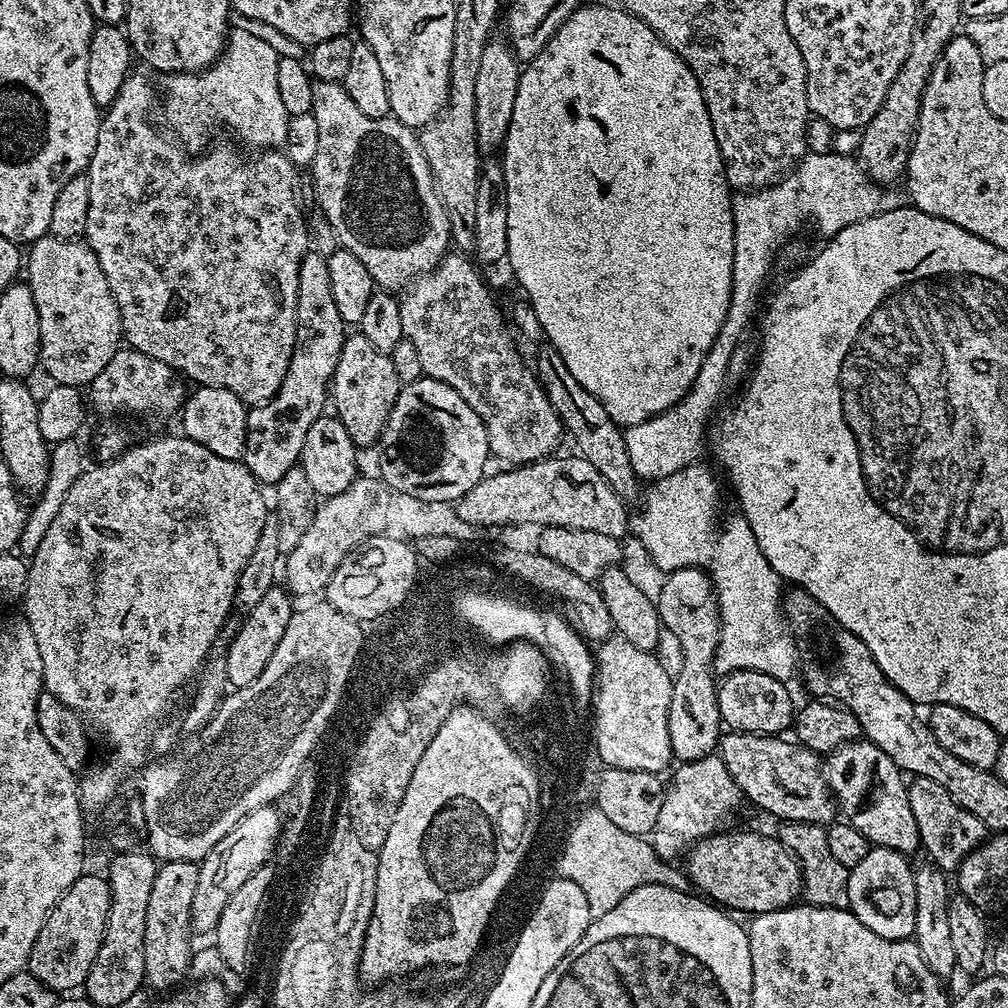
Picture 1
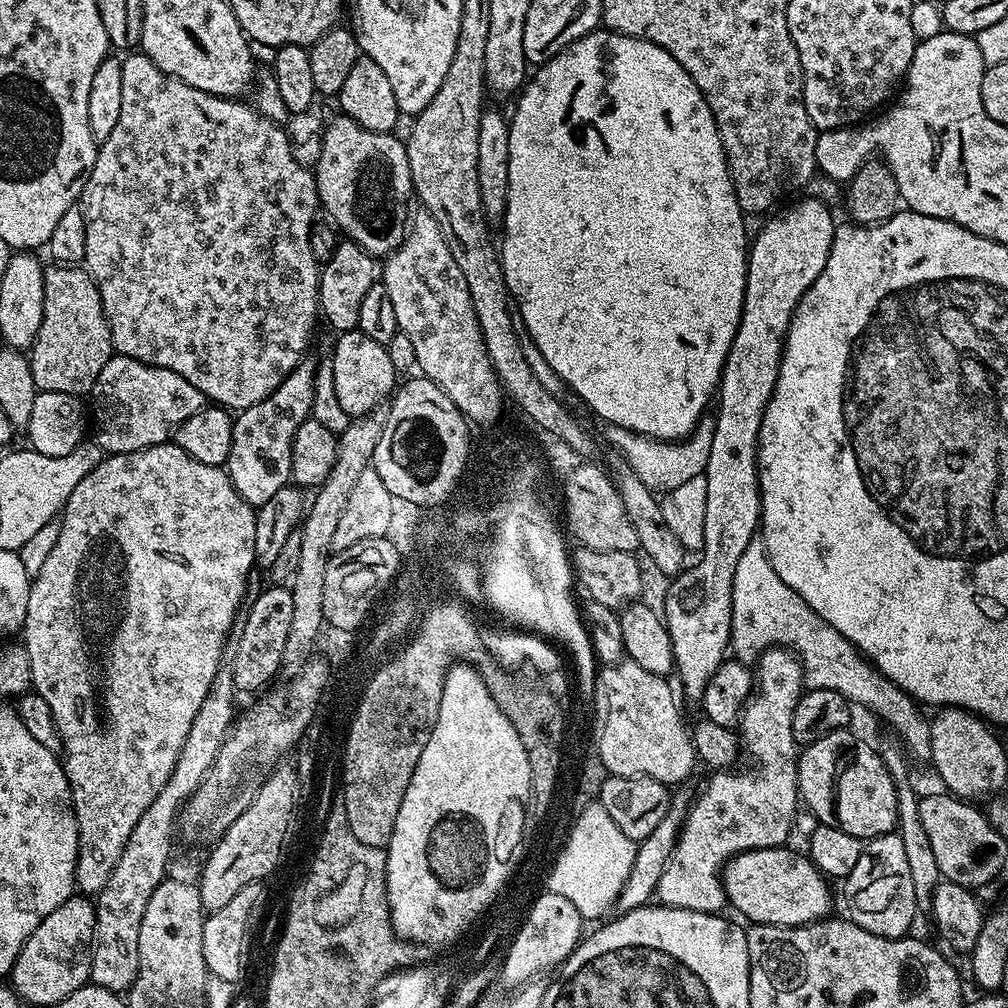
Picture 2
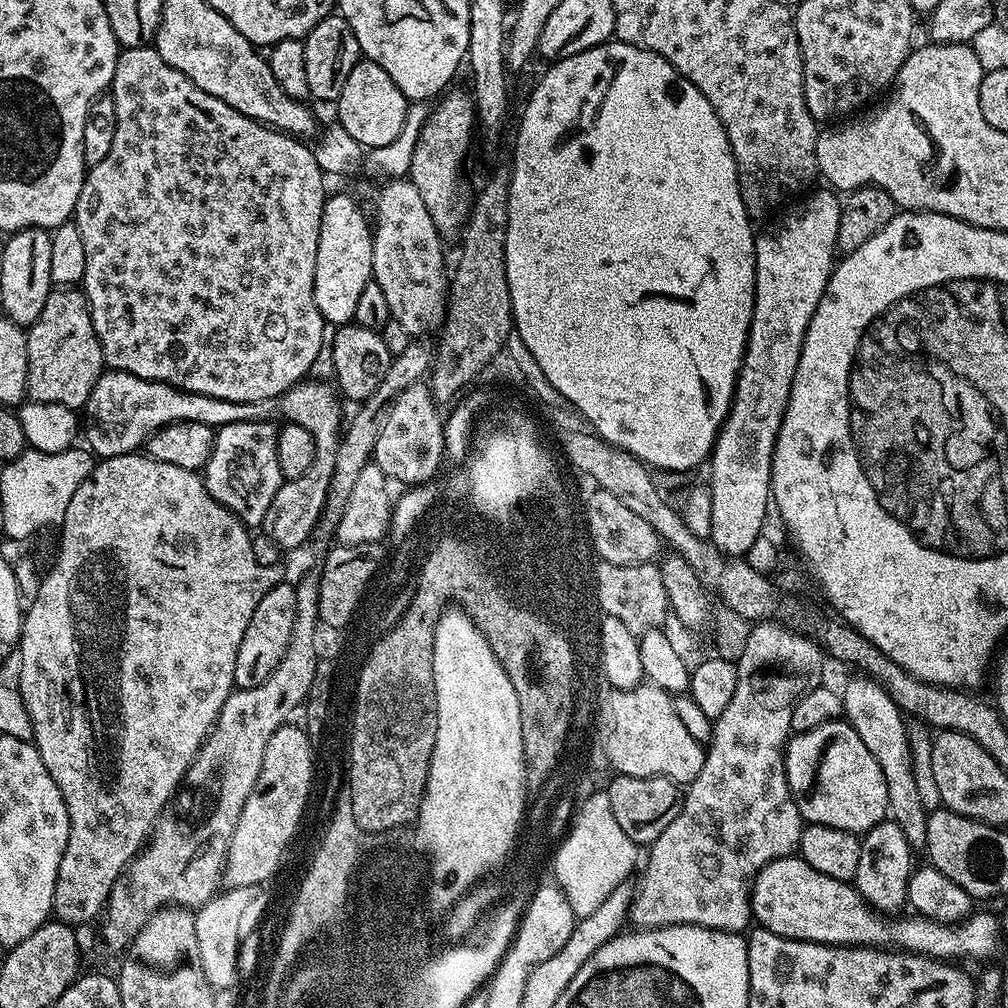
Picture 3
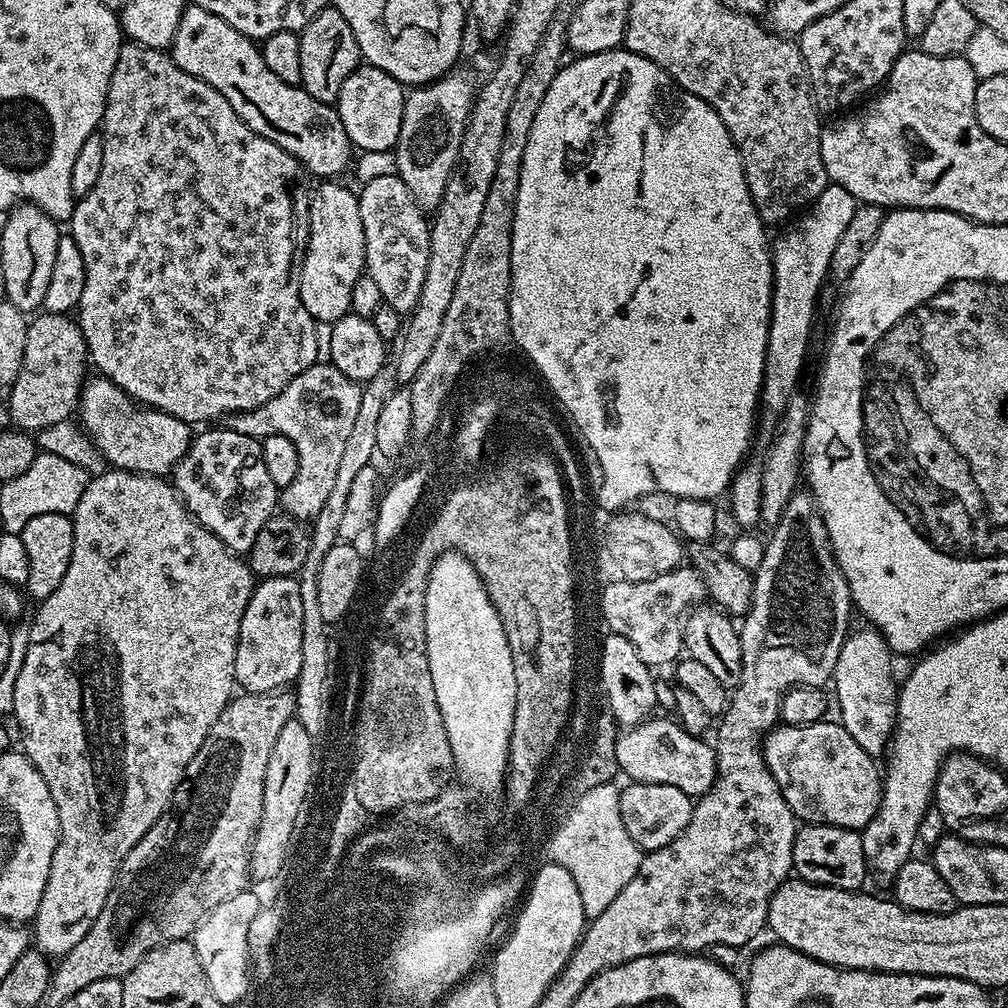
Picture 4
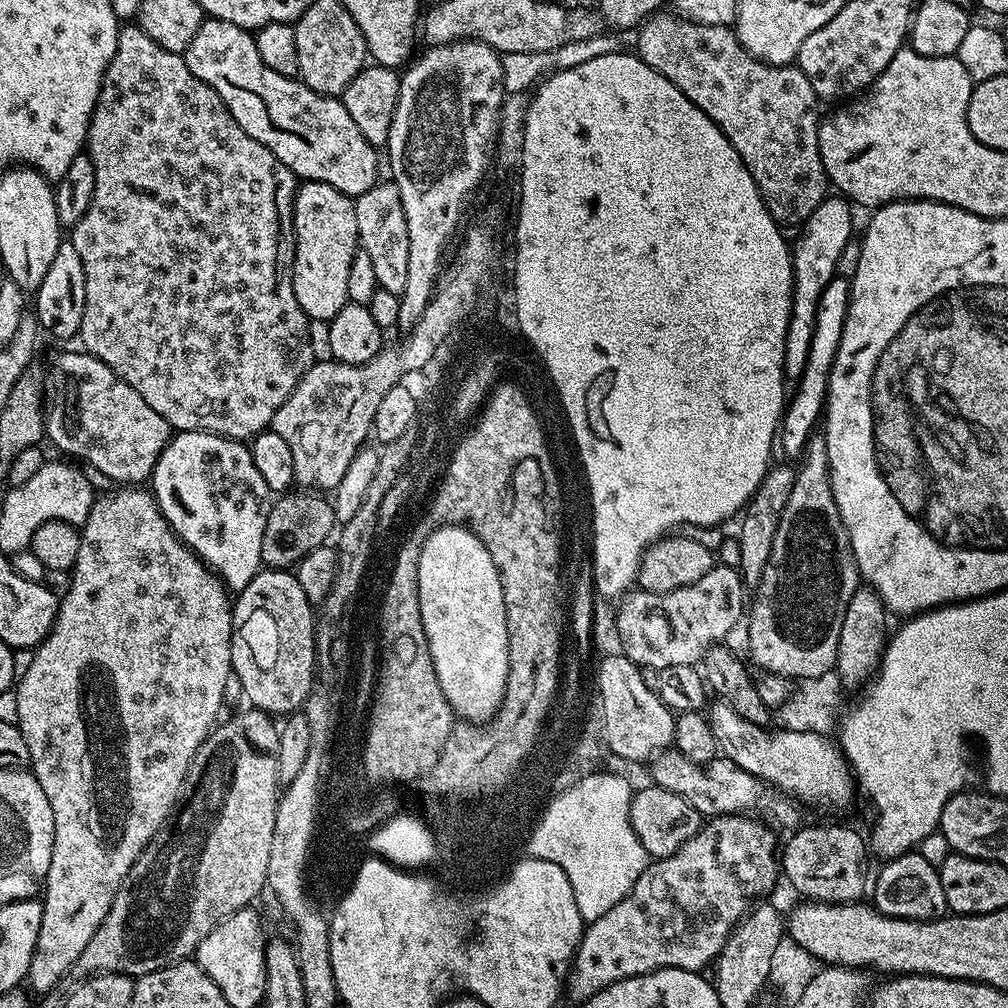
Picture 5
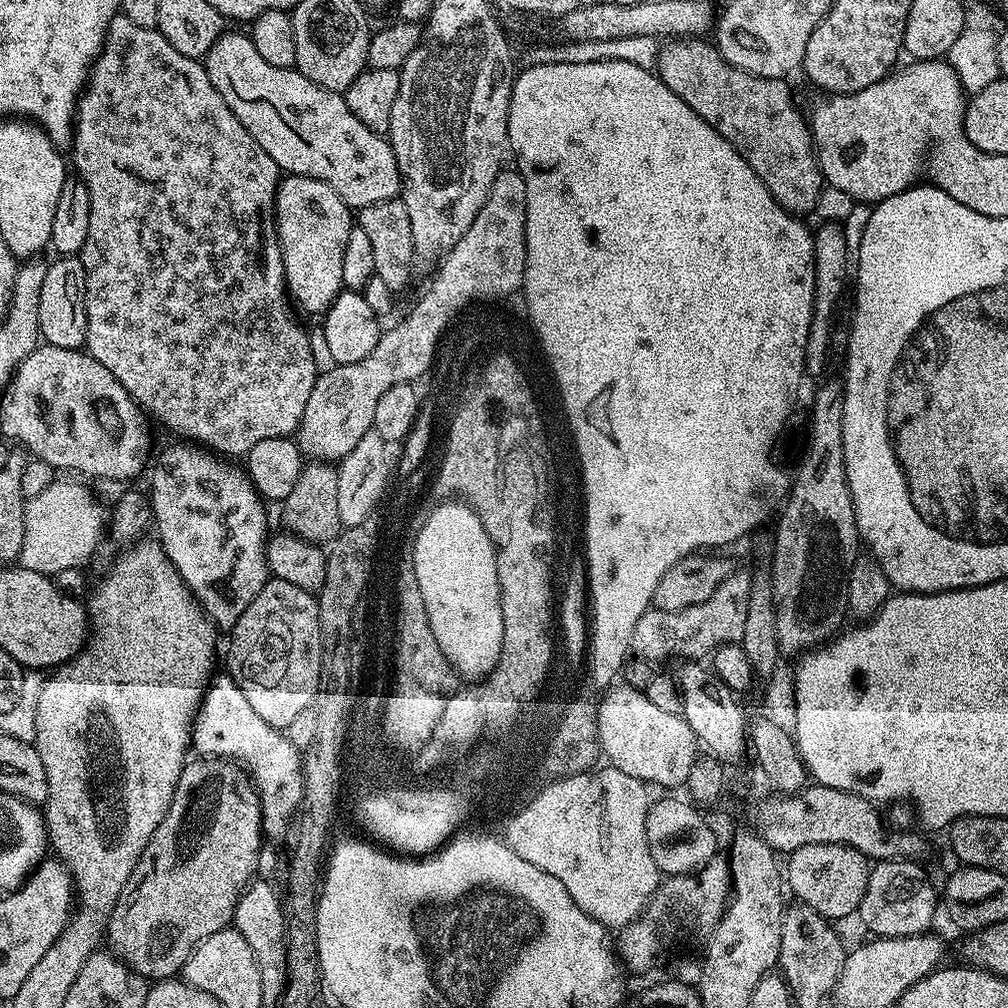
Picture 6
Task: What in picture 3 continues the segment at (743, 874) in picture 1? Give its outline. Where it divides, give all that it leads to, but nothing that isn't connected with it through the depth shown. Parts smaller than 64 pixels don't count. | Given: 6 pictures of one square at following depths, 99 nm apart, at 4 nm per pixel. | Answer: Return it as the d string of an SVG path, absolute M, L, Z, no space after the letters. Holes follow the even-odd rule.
M798 854L771 860L758 873L756 881L752 884L752 914L759 927L791 940L805 940L815 944L839 944L858 948L903 950L914 952L917 956L929 956L932 960L945 962L988 960L999 950L1000 939L1002 939L999 919L995 915L991 916L990 913L980 912L980 910L973 911L971 916L967 916L959 924L939 924L915 914L908 914L905 920L896 920L900 918L893 918L888 914L881 915L860 897L860 893L851 883L838 878L826 878L826 874L818 874L818 870L814 870Z

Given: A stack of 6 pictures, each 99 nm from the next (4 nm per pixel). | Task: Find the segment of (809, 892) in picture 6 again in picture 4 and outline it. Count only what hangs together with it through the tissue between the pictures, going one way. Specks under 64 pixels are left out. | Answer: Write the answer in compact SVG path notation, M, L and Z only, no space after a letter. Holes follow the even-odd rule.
M804 824L797 827L792 871L799 879L811 884L851 892L863 889L864 876L869 875L869 870L862 850L861 833L854 828L843 828L833 824Z

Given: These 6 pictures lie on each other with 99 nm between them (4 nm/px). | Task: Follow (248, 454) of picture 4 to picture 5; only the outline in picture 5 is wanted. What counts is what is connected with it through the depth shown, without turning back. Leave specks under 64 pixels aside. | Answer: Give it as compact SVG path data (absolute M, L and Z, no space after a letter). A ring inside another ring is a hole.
M176 432L162 450L162 454L154 466L150 477L150 491L156 497L156 505L160 507L161 514L163 514L168 525L174 530L174 534L203 564L208 565L223 580L225 588L239 594L246 586L250 586L250 582L262 571L262 536L266 529L267 515L270 514L274 501L274 493L266 486L258 466L254 466L252 449L245 441L232 440L229 436L219 436L213 432Z

